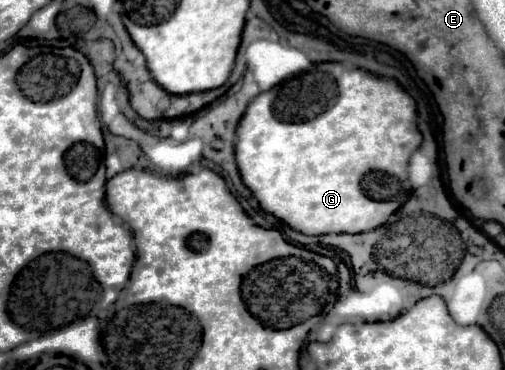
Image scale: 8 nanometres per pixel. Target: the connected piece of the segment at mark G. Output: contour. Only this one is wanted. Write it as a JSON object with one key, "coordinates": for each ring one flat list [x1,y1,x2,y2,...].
{"coordinates":[[317,63,309,71,289,77,283,81,283,85,273,87,271,91,265,91,257,95,247,111,243,113,239,125,237,125,237,141,235,141,235,161,239,167,239,175,243,183,251,189,253,197,259,201,261,209,271,213,273,217,287,223,291,229,305,233,305,235,327,235,327,233,363,233,371,231,375,227,381,227,411,195,411,185,407,181,407,159,409,155,419,147,421,135,415,125,415,101,399,87,393,79,381,79,377,75,371,75,363,69,345,69,341,63]]}

